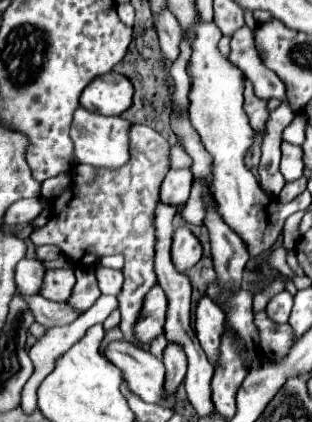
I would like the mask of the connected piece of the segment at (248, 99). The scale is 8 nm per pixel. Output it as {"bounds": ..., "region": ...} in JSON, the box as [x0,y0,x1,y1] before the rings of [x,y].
{"bounds":[244,80,268,134],"region":[[[246,80],[246,88],[244,88],[244,112],[250,118],[250,126],[264,134],[266,132],[266,118],[268,118],[268,110],[266,110],[266,100],[260,100],[254,90],[250,80]]]}

